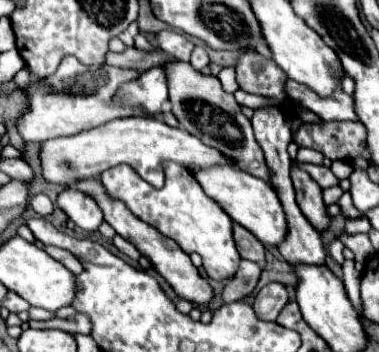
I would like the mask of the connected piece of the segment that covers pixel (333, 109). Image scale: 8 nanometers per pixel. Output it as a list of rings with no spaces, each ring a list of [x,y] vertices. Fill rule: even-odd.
[[[287,81],[287,95],[291,101],[313,111],[323,121],[359,121],[353,109],[353,95],[347,95],[343,87],[337,87],[329,97],[321,97],[297,81]]]

